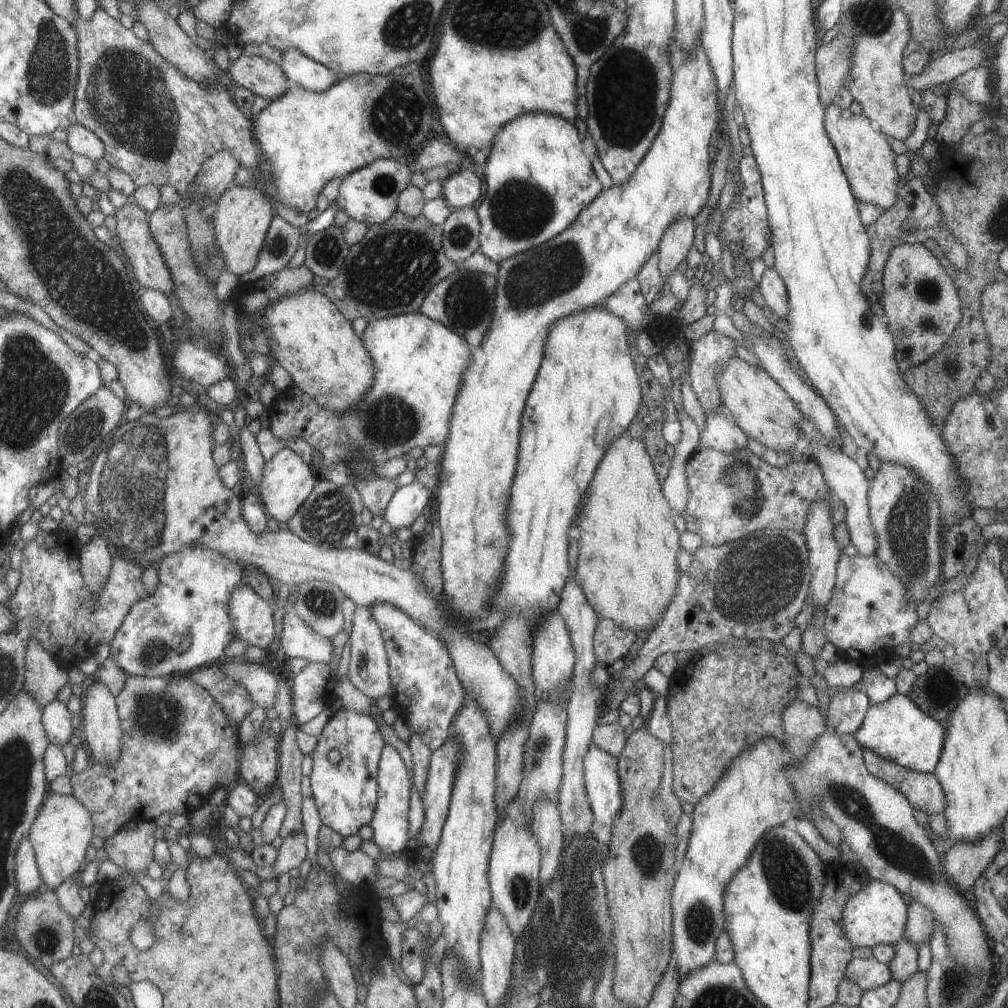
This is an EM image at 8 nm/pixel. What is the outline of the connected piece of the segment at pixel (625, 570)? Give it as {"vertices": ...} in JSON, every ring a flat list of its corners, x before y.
{"vertices":[[626,432,611,441,603,458,597,462,585,494,589,494,587,502,578,513,579,516,575,516,578,519,574,533,577,559,572,572,577,584,581,586,587,602,601,619,609,619,619,628,631,630,634,635,641,630,648,632,659,624,676,593,680,573,677,567,680,532,675,528,674,514,669,503,661,494,660,482,644,444,633,440]]}

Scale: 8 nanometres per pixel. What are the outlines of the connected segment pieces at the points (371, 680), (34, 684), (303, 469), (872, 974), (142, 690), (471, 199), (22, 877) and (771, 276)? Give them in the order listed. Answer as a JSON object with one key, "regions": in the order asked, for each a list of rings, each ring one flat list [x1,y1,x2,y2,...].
{"regions":[[[356,606,351,618,351,634,349,636,350,658,348,663,349,682,363,695,374,701,391,694,389,668,381,630,373,622,373,615,369,614,369,607]],[[36,639,27,643,22,689,41,708,55,699,57,690,68,683,66,670,62,669,52,658,41,648,41,644]],[[283,447,263,464,261,470,261,482,259,486,259,498,262,500,266,514,276,522,287,522,297,508,301,506,305,497,311,492,319,475,314,464,306,464,301,456,293,450]],[[852,957,842,978,851,980,861,990,875,990,891,980,891,972,888,965,877,962,873,957,867,960]],[[126,676,124,685,115,698,117,714,119,717,119,728,121,728,121,738,119,738,119,758,117,762,113,762,113,766,105,766,105,762,97,762,97,760,89,761,87,768,80,772,74,772,70,776,72,795,88,810,91,822,93,823,93,834,99,836,101,840,109,838,113,832,117,832,129,822,136,823,139,821,153,821,159,814,167,813,170,817,177,814,185,816,190,815,193,811,200,808,207,802,209,796,218,788,228,789,238,781,238,754,239,742,234,727,230,720,223,714,221,706,215,702,215,699,203,688,195,682,187,679,176,680,172,677,170,680,164,677,138,677]],[[462,169,449,174,441,184,441,198,447,202,451,210,471,207,485,190,485,184,471,170]],[[28,836,21,838,15,851,15,890,17,894,29,895,43,883,34,857,34,850]],[[765,267,757,286,763,297,765,306,767,306,777,318,787,322,787,320,785,320,785,318,787,318,787,312,789,312,787,292,781,277,775,272,775,269]]]}

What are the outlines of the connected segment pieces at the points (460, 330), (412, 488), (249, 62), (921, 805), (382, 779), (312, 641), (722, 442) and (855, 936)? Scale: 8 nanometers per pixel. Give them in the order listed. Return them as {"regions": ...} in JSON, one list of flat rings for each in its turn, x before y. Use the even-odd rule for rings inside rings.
{"regions":[[[481,272,453,273,429,289,418,312,458,334,470,348,477,348,491,322,494,291,494,276]],[[414,480,396,488,385,506,382,520,387,522,393,531,409,528,417,514,424,511,425,504,429,504,433,492]],[[240,55,225,72,235,86,243,86,254,95,277,100,288,89,289,81,278,64,260,56]],[[862,748,862,758,869,774,896,788,913,808,928,816,945,810,945,794,934,773,918,773,903,768,896,762,883,760,867,748]],[[384,744,380,752,377,774,376,807,370,822,372,830,371,842,377,846,383,858,403,855,411,846,407,840,407,810,409,810,409,794,411,794,411,778,397,750]],[[284,602,282,607,282,630,279,639,279,650,288,659,301,657,308,661,321,662,328,665,331,660,339,658,339,651,333,652,331,640,315,634,297,616,294,606]],[[723,403,707,414,700,435,699,448,709,447,723,454,747,449,748,438,745,432,737,426,733,415,723,406]],[[869,879,843,906,841,928,852,948,873,948,875,945,895,945,902,937,906,922,906,905,901,893,890,884]]]}

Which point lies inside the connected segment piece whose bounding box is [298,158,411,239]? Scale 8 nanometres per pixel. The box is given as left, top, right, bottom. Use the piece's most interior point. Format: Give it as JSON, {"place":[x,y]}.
{"place":[369,195]}

